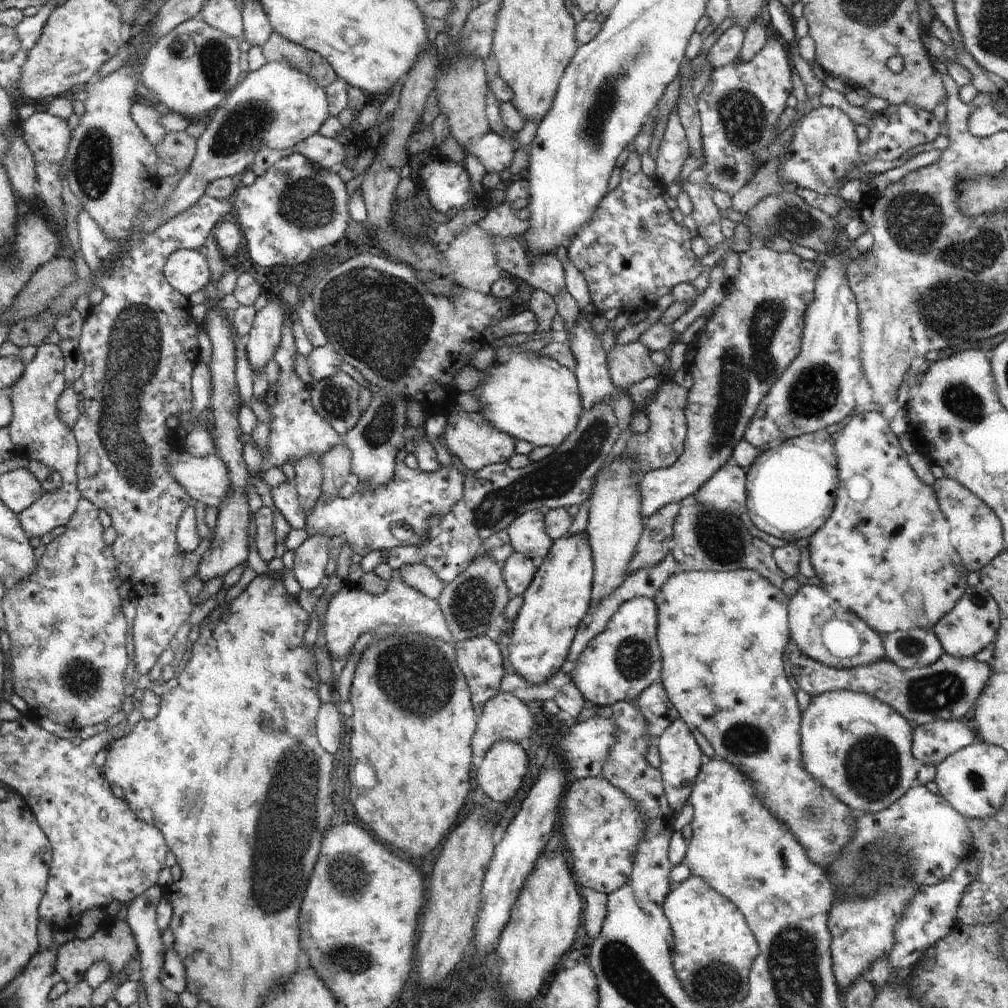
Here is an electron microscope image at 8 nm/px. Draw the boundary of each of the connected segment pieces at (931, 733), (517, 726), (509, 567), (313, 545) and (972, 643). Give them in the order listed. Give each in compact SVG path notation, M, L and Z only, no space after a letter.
M937 720L913 729L912 754L919 766L934 765L976 741L976 734L960 720Z
M497 692L482 705L480 718L471 742L476 756L483 757L492 744L507 740L519 744L532 736L534 720L529 704L522 704L508 692Z
M512 552L502 564L502 576L508 590L515 596L522 595L530 586L536 569L532 559L519 552Z
M328 536L308 537L296 550L294 558L294 576L304 590L314 590L320 586L326 576L326 562L330 558L330 540Z
M982 583L970 586L964 596L956 602L956 606L938 620L933 631L940 640L943 651L954 658L968 660L973 658L978 652L981 652L995 642L1000 628L1000 609L998 603L992 598L992 595L983 587Z

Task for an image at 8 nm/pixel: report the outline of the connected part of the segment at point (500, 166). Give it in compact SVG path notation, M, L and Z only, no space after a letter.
M490 132L478 140L472 140L466 153L478 158L478 162L484 166L486 171L500 173L510 168L515 150L509 141Z

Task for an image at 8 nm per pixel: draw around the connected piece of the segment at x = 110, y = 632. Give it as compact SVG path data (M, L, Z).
M82 497L74 516L65 526L66 532L46 545L32 574L16 586L5 589L1 606L6 620L4 628L10 638L12 686L28 703L28 715L35 719L48 718L78 732L86 726L102 724L122 710L124 676L128 668L128 624L118 592L124 581L118 574L120 562L102 538L105 528L98 520L98 511L93 502Z

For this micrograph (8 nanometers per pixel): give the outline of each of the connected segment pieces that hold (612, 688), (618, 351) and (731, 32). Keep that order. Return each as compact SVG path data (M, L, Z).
M640 597L624 602L610 618L604 632L588 641L586 648L580 653L570 678L586 700L594 702L599 707L611 706L618 701L632 701L648 688L650 684L660 680L662 670L662 656L658 646L656 633L658 628L658 610L651 598Z
M640 341L620 345L607 353L607 366L610 378L617 390L627 391L628 388L650 377L661 378L663 369L656 368L650 358L650 351Z
M732 25L728 28L718 36L718 40L708 50L707 65L712 66L713 69L724 68L736 60L739 57L744 37L745 30L742 30L740 26Z

